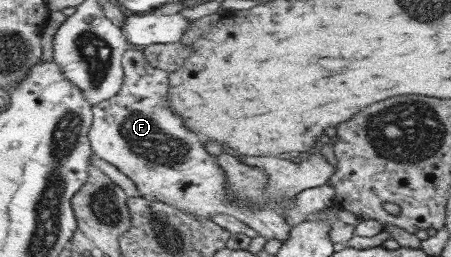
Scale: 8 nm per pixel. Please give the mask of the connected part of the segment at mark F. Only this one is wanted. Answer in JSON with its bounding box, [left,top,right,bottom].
[88,50,293,241]

